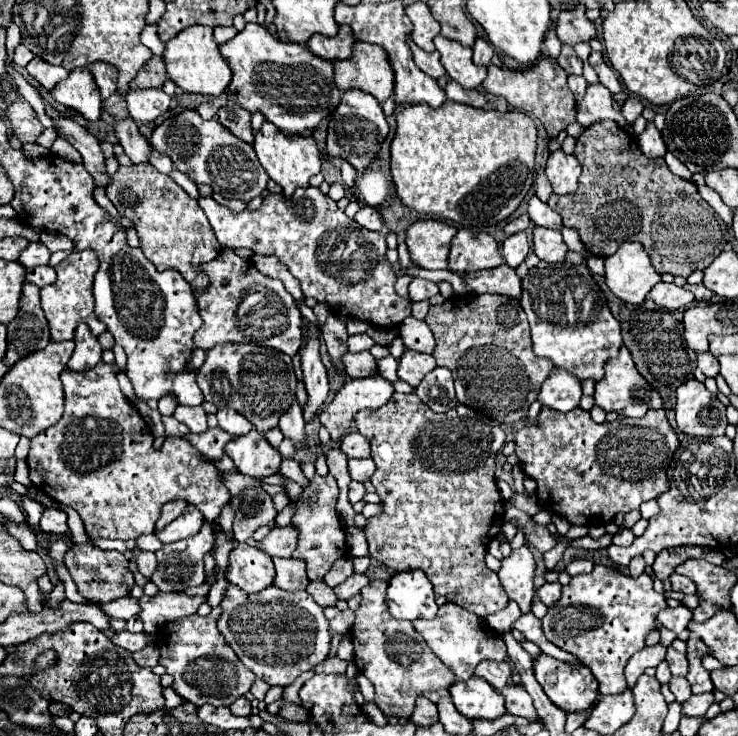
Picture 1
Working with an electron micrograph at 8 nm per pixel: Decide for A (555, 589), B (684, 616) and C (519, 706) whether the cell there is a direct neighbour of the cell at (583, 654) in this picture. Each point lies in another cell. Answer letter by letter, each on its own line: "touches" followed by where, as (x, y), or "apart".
A: touches (557, 599)
B: touches (659, 612)
C: apart

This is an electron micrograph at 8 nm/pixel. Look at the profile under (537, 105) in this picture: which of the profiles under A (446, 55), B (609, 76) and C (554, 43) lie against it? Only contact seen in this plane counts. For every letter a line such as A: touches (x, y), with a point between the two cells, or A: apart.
A: touches (485, 77)
B: apart
C: touches (549, 57)

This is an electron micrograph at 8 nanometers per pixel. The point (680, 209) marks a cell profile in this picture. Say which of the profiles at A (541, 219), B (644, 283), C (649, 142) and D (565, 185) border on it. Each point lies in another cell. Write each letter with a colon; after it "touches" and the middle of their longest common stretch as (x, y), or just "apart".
A: touches (555, 212)
B: touches (645, 252)
C: touches (643, 152)
D: touches (577, 181)

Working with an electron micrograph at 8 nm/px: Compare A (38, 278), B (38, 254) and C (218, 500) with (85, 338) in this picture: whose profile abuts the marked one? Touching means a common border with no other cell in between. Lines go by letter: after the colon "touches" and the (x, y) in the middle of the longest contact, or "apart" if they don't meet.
A: apart
B: apart
C: touches (82, 370)

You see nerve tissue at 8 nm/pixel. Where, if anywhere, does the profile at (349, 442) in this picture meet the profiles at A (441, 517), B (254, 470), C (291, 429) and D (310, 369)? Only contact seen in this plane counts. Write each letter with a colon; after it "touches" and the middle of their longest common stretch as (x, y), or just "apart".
A: touches (365, 438)
B: apart
C: apart
D: apart

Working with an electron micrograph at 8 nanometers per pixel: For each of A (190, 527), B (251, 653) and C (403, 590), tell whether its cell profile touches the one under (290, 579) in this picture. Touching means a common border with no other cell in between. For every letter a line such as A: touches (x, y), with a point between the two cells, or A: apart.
A: apart
B: touches (288, 590)
C: apart

